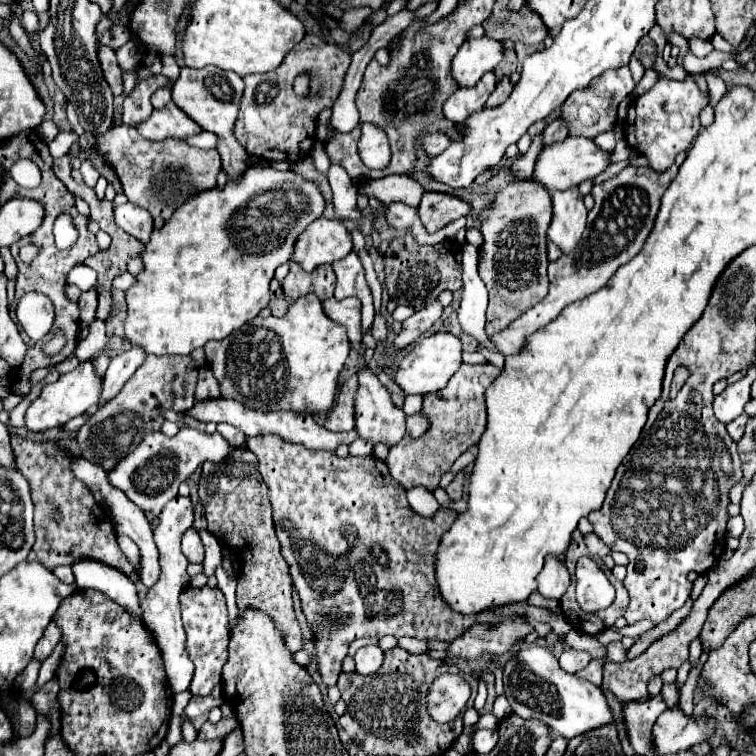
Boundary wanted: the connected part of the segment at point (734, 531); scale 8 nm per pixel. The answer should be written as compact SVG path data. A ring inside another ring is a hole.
M741 515L730 517L727 522L727 536L740 537L744 530L744 521Z

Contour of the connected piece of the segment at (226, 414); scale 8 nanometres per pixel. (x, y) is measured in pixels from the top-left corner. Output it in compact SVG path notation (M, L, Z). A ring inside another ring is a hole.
M210 399L210 401L204 401L204 403L196 403L190 411L188 411L190 417L198 419L198 421L214 421L214 423L220 423L220 421L226 421L234 427L238 427L246 437L256 437L256 435L266 435L266 433L274 433L276 437L288 441L288 443L300 443L300 445L306 445L308 449L322 449L322 451L336 451L340 443L346 443L350 445L358 433L352 429L352 431L342 431L342 433L334 433L334 431L328 431L326 427L320 427L310 415L294 415L294 413L288 413L288 411L274 411L274 413L262 413L262 411L254 411L254 409L248 409L244 407L242 403L234 401L234 399Z

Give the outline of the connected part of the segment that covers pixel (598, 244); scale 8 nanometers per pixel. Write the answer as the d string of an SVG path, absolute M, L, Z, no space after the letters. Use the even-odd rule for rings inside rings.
M672 165L666 171L652 171L650 167L626 167L616 177L592 187L594 209L588 213L588 225L582 235L582 243L578 245L574 255L562 255L558 261L548 265L548 295L540 303L536 303L536 307L526 311L526 315L518 317L506 331L502 331L502 335L492 337L502 355L522 353L532 333L552 323L570 303L602 289L620 265L628 263L640 253L654 227L660 199L676 173L678 165Z

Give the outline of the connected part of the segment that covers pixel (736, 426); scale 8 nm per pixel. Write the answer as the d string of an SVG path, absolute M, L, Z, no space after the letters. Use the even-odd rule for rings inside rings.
M740 415L740 417L736 417L732 423L726 425L726 427L728 427L728 433L730 433L730 437L732 437L734 441L738 441L738 439L742 437L746 421L748 421L748 415Z

